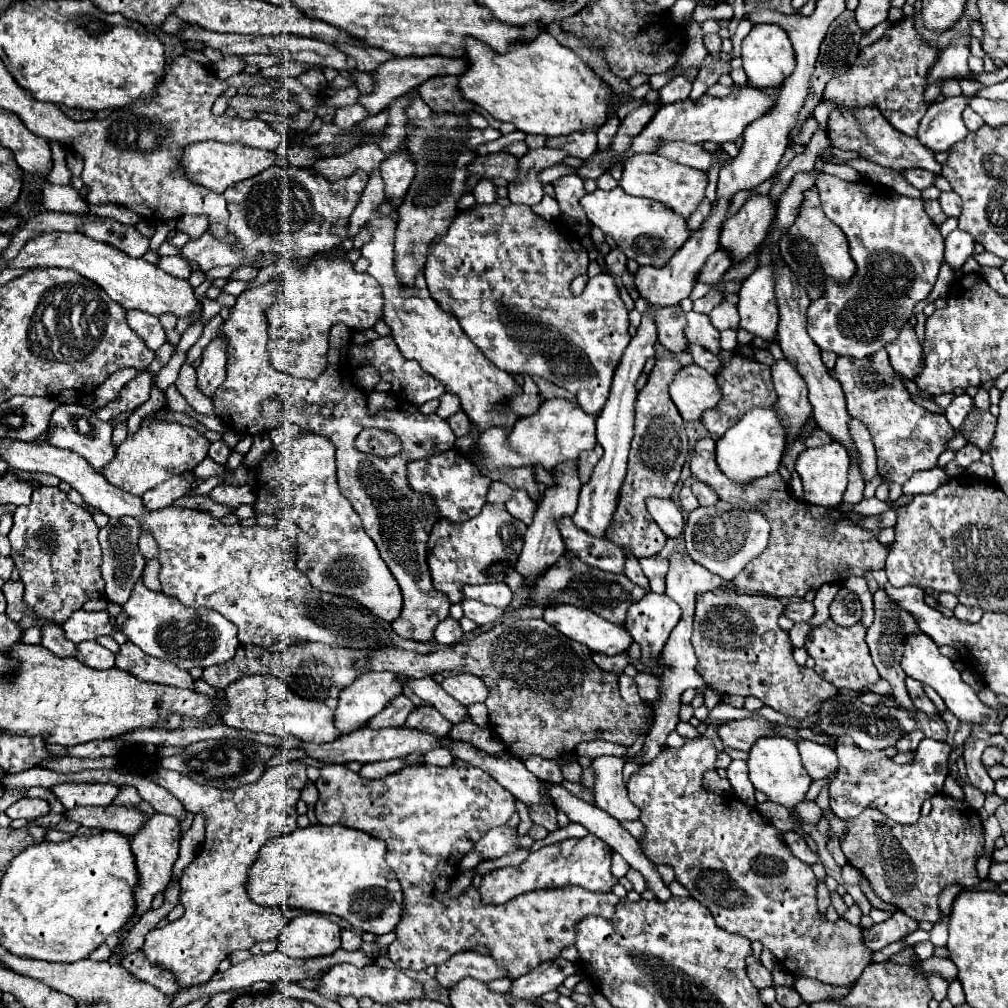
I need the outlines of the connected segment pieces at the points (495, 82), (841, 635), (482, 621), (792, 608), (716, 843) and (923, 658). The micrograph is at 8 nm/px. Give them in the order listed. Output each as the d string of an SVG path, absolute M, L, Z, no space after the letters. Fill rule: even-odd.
M541 33L537 39L533 39L529 43L511 43L507 53L493 53L489 45L483 45L483 43L475 41L475 37L467 37L467 41L463 41L463 45L465 45L465 59L469 61L465 73L459 75L459 93L463 95L463 99L467 99L467 101L471 101L471 103L475 103L479 107L483 107L485 111L489 111L499 121L513 123L523 133L541 133L541 135L555 137L555 135L567 135L567 133L573 133L573 131L583 131L587 127L601 127L605 123L605 119L607 119L607 109L611 107L615 111L615 107L617 107L617 95L611 93L609 85L599 75L595 75L573 51L569 51L567 47L563 47L561 43L557 43L555 37L551 37L549 33Z
M827 619L823 625L815 627L805 641L805 647L809 655L815 659L815 671L829 683L833 683L837 689L849 689L849 691L865 691L869 685L875 685L881 677L875 669L867 643L865 643L865 627L863 623L855 623L853 627L841 627L835 625L835 621Z
M463 601L463 611L465 611L465 617L469 617L471 621L475 621L479 627L495 621L503 611L501 609L495 609L495 607L487 607L479 601Z
M795 601L795 603L789 603L787 607L785 607L785 615L789 617L789 619L793 619L795 623L797 621L809 621L811 617L813 617L813 613L815 613L815 607L813 607L813 603L809 603L809 601Z
M699 735L699 737L695 737L695 739L685 739L683 747L679 747L679 749L665 747L655 761L651 761L649 765L643 765L637 773L631 775L631 779L629 779L629 783L627 783L627 791L629 791L631 803L633 803L635 807L639 807L639 811L641 811L639 821L645 825L645 831L643 831L643 835L641 835L641 839L639 839L639 845L641 845L643 853L645 853L645 855L649 857L649 861L655 863L655 865L657 865L657 863L667 863L667 865L671 865L671 867L675 869L675 879L691 893L693 899L697 899L699 903L703 903L703 905L711 911L711 915L715 917L715 923L717 923L721 929L725 929L727 933L743 935L743 937L747 937L749 941L761 941L779 961L789 959L789 963L783 963L783 967L785 967L787 971L791 971L793 975L797 975L797 977L813 977L813 979L819 979L819 981L829 983L829 985L835 985L835 987L849 987L849 985L853 985L853 983L861 977L863 969L873 963L873 953L875 953L875 951L871 951L871 949L865 945L865 941L863 941L863 929L861 929L859 925L847 925L847 921L843 921L843 919L839 919L837 923L829 923L827 919L821 919L821 917L819 917L819 911L817 911L817 879L815 879L815 875L813 875L813 869L811 869L811 865L799 861L799 859L787 849L787 845L785 845L785 841L783 841L779 829L777 829L775 825L771 825L769 821L765 821L765 819L759 815L757 809L745 805L745 803L739 801L737 797L733 797L733 795L723 797L723 795L717 795L717 793L711 793L711 791L705 789L705 785L703 785L703 775L705 775L707 771L715 769L715 761L717 761L717 749L715 749L713 741L711 741L709 737L705 737L705 735Z
M919 631L915 637L909 637L907 647L905 647L905 651L903 651L901 667L903 667L903 671L905 671L909 677L921 681L923 685L933 687L933 689L941 695L941 699L945 701L947 709L949 709L959 721L977 725L979 729L987 731L989 735L1001 733L1003 717L999 715L999 709L981 703L981 699L977 697L977 693L961 679L961 673L955 669L953 661L951 661L949 657L943 657L943 655L939 653L939 647L933 643L933 639L931 639L929 635L925 635L925 633Z

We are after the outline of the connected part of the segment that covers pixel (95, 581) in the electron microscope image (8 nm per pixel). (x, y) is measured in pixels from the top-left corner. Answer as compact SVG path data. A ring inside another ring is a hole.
M41 485L33 491L33 501L25 507L17 507L17 511L13 513L13 529L9 533L11 559L15 561L21 581L25 583L23 601L39 619L63 625L63 621L71 613L79 611L85 601L105 599L105 583L99 573L101 547L97 541L97 531L99 527L95 525L91 513L85 507L71 503L67 493L63 493L59 487Z

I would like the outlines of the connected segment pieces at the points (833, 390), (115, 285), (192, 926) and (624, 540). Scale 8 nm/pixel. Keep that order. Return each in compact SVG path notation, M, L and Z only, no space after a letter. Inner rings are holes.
M777 265L777 287L775 287L775 295L777 295L777 303L779 303L779 345L783 349L783 353L787 355L787 359L797 363L797 369L801 373L801 377L805 379L807 387L809 387L809 401L813 405L813 417L817 421L817 425L827 431L831 437L835 437L837 443L841 443L849 457L857 463L857 467L861 465L861 455L857 451L857 445L849 433L849 421L851 415L847 413L845 407L845 397L843 397L843 389L839 385L839 381L835 381L835 377L831 377L831 371L827 369L827 365L823 365L821 361L821 351L819 347L811 341L809 333L807 333L807 307L811 303L811 299L807 297L807 291L797 283L797 277L791 273L791 269L787 265Z
M57 231L55 233L39 233L31 241L27 241L27 245L19 251L19 255L9 263L9 267L23 267L23 269L53 267L53 265L73 269L79 275L91 279L101 289L105 289L105 293L113 301L117 301L125 309L139 309L139 311L147 311L151 315L161 315L161 313L175 313L177 317L193 315L191 321L199 319L201 307L199 307L199 303L193 295L193 287L189 285L187 279L173 277L173 275L161 271L159 267L155 267L153 263L147 263L143 257L139 257L139 259L129 257L127 253L123 253L103 241L95 241L79 231L77 233L57 233Z
M287 761L267 769L259 781L235 789L197 785L189 777L163 767L155 767L149 777L175 795L185 809L205 813L205 843L179 881L179 901L183 901L185 913L161 929L151 929L141 947L151 963L173 973L177 985L191 987L209 981L229 953L249 949L257 941L277 939L283 931L283 911L279 905L255 905L255 901L247 897L247 877L265 841L297 829L295 803L307 785L307 773L305 765ZM245 801L255 807L245 805Z
M655 355L655 367L649 375L649 381L639 391L637 405L635 405L635 437L631 441L627 475L619 491L617 509L613 513L613 519L609 527L605 529L605 537L609 541L615 541L617 545L625 549L631 549L631 553L637 559L657 555L667 543L665 533L657 527L653 517L647 513L645 501L647 497L671 499L681 467L689 453L685 423L669 397L669 383L673 381L679 369L681 365L673 357Z

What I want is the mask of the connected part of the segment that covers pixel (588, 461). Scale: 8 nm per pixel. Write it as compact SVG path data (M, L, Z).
M595 445L591 451L583 451L583 453L579 455L577 467L579 467L579 479L581 479L581 483L587 483L587 481L589 481L589 477L591 477L591 473L593 473L595 465L599 463L601 455L603 455L601 445Z

